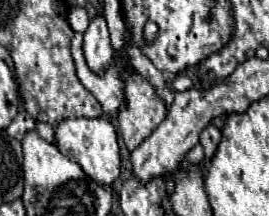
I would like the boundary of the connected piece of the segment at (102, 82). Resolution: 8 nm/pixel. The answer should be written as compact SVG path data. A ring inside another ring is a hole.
M75 33L71 41L71 53L77 65L77 75L81 83L97 97L105 115L117 115L125 107L125 83L119 77L117 59L111 61L111 67L107 67L103 75L95 75L95 71L87 67L81 47L83 47L83 35Z

